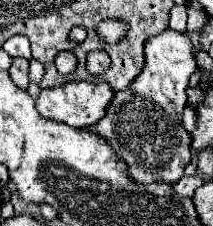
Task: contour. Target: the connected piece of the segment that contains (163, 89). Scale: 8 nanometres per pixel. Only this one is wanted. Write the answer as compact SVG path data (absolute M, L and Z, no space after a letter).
M164 30L162 34L148 38L144 46L144 68L142 72L132 80L132 84L124 90L114 92L112 102L106 108L106 114L100 122L88 126L92 134L98 134L104 138L118 160L126 164L126 172L130 180L136 184L154 184L154 182L166 182L174 184L182 178L184 168L190 164L190 134L182 124L182 112L186 108L186 88L188 80L196 70L196 62L192 56L192 42L186 34L174 32L174 30Z

